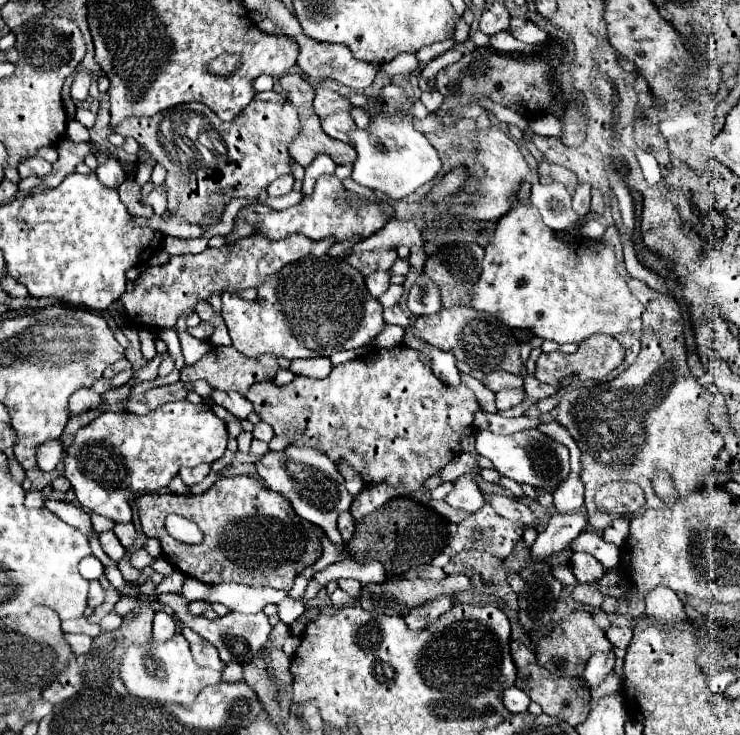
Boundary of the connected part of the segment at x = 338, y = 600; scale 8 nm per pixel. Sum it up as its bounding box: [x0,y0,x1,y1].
[327,581,355,607]

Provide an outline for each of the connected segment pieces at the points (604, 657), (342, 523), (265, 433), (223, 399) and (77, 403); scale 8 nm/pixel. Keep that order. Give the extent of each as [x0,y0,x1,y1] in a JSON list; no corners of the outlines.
[[583,649,615,687],[337,511,355,543],[253,421,273,443],[211,391,253,419],[71,389,103,415]]

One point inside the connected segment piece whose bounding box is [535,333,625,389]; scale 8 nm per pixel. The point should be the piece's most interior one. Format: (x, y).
(598, 356)

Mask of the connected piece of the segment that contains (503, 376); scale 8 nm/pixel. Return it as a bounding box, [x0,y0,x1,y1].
[483,371,523,393]

